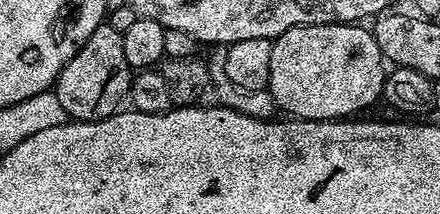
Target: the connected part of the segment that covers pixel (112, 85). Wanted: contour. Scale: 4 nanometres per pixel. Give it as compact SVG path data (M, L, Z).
M110 22L99 24L97 30L89 34L85 46L81 46L81 50L77 50L77 54L73 54L73 58L69 58L69 62L61 70L54 82L53 91L57 94L57 102L61 102L61 107L71 120L104 120L124 107L131 90L133 70L129 62L125 62L125 50L121 47L122 37L123 33L113 30Z

